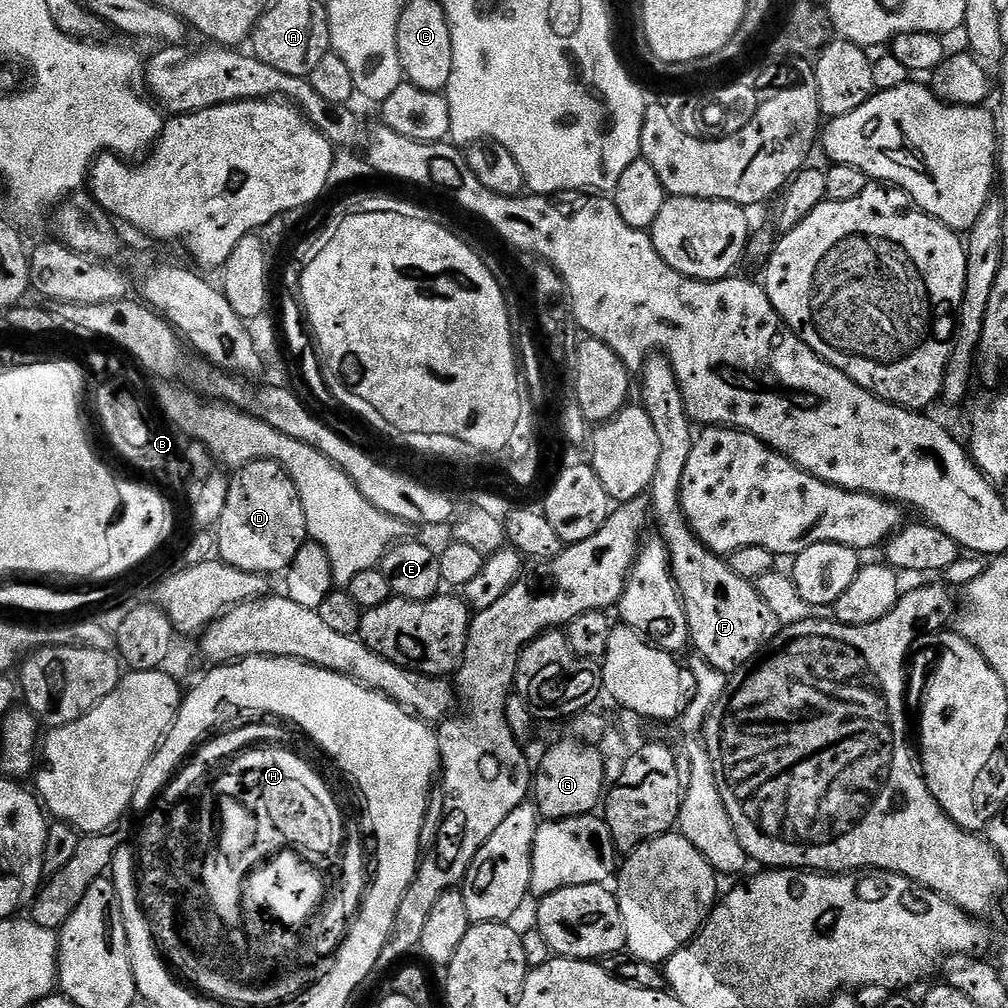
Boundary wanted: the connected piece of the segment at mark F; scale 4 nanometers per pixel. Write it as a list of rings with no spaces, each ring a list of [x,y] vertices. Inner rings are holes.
[[[653,354],[648,357],[648,361],[644,363],[642,369],[644,375],[644,389],[641,390],[640,396],[642,399],[642,406],[646,410],[646,414],[650,414],[650,422],[654,422],[654,430],[658,434],[658,467],[654,469],[654,482],[650,489],[650,512],[654,517],[654,524],[656,520],[656,528],[658,531],[659,539],[664,542],[664,549],[668,551],[668,567],[672,570],[672,579],[676,582],[676,588],[680,591],[680,601],[684,603],[686,610],[686,622],[688,623],[688,639],[691,647],[694,649],[695,655],[701,656],[706,662],[710,662],[710,666],[714,666],[718,671],[725,674],[735,674],[739,668],[744,667],[745,664],[750,663],[754,657],[760,655],[764,651],[769,640],[776,635],[778,631],[778,621],[775,614],[770,610],[770,606],[760,596],[760,589],[755,583],[746,578],[738,578],[738,574],[734,574],[734,570],[728,565],[727,559],[723,556],[718,556],[716,553],[710,551],[704,543],[699,540],[694,534],[694,530],[688,525],[686,514],[682,510],[682,474],[686,474],[686,462],[690,462],[690,450],[692,449],[692,442],[694,439],[693,421],[688,419],[688,411],[686,410],[686,402],[684,395],[680,389],[678,378],[674,374],[674,366],[662,354]]]

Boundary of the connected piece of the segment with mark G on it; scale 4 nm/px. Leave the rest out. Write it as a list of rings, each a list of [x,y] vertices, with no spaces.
[[[564,740],[561,744],[554,745],[541,758],[540,765],[538,763],[535,765],[534,803],[537,812],[544,820],[565,820],[571,816],[587,816],[595,813],[605,795],[603,774],[605,757],[596,749],[599,747],[576,740]]]

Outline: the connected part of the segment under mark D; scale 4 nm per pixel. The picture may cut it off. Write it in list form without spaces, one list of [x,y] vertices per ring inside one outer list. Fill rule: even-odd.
[[[251,460],[249,464],[239,465],[231,473],[226,494],[226,510],[215,533],[219,559],[238,570],[262,574],[269,578],[275,572],[287,573],[298,555],[298,550],[310,540],[306,526],[306,510],[302,510],[302,498],[298,494],[295,482],[286,474],[281,464],[273,460]]]

